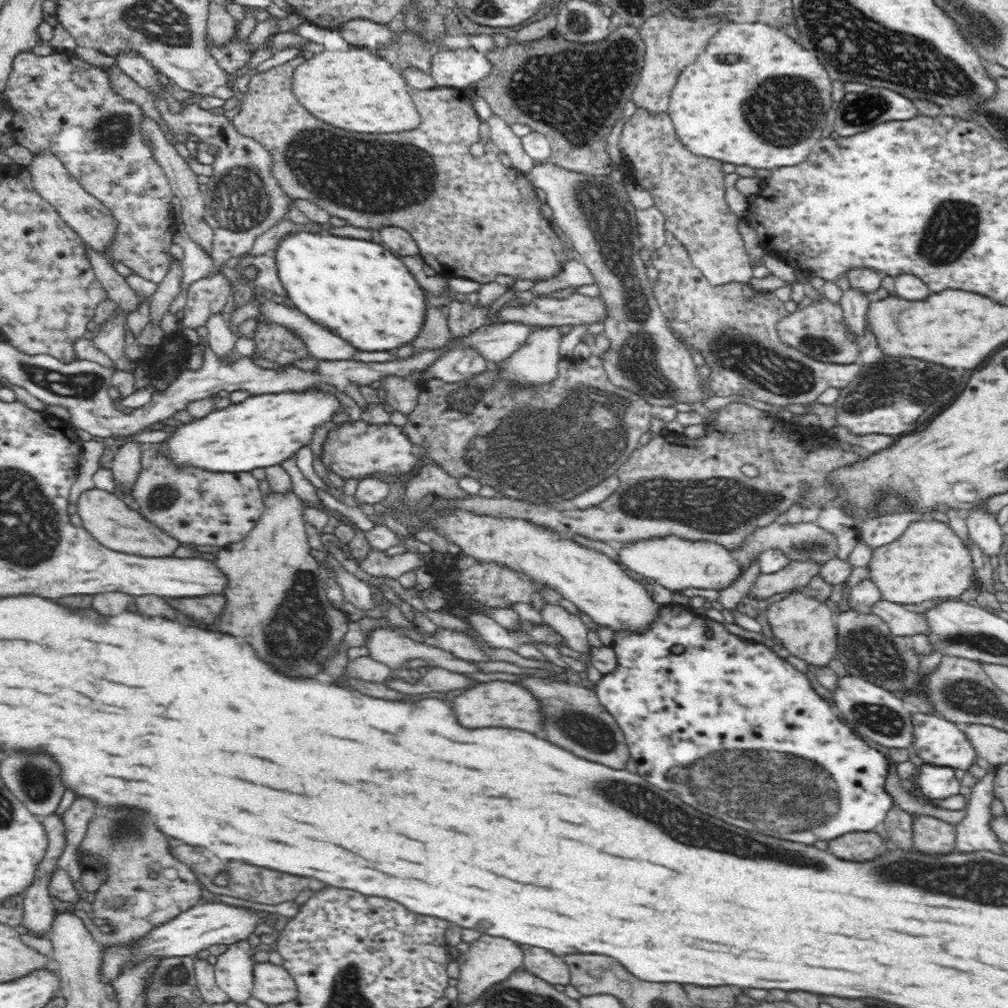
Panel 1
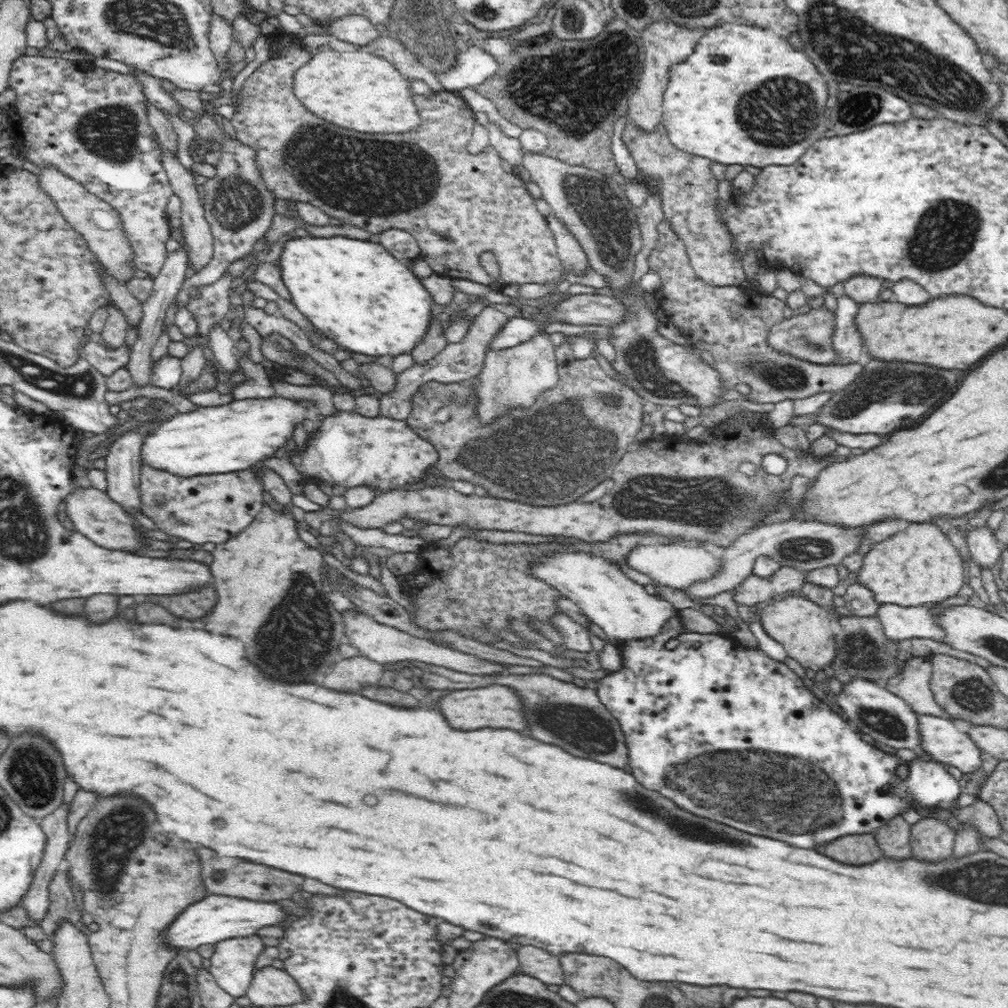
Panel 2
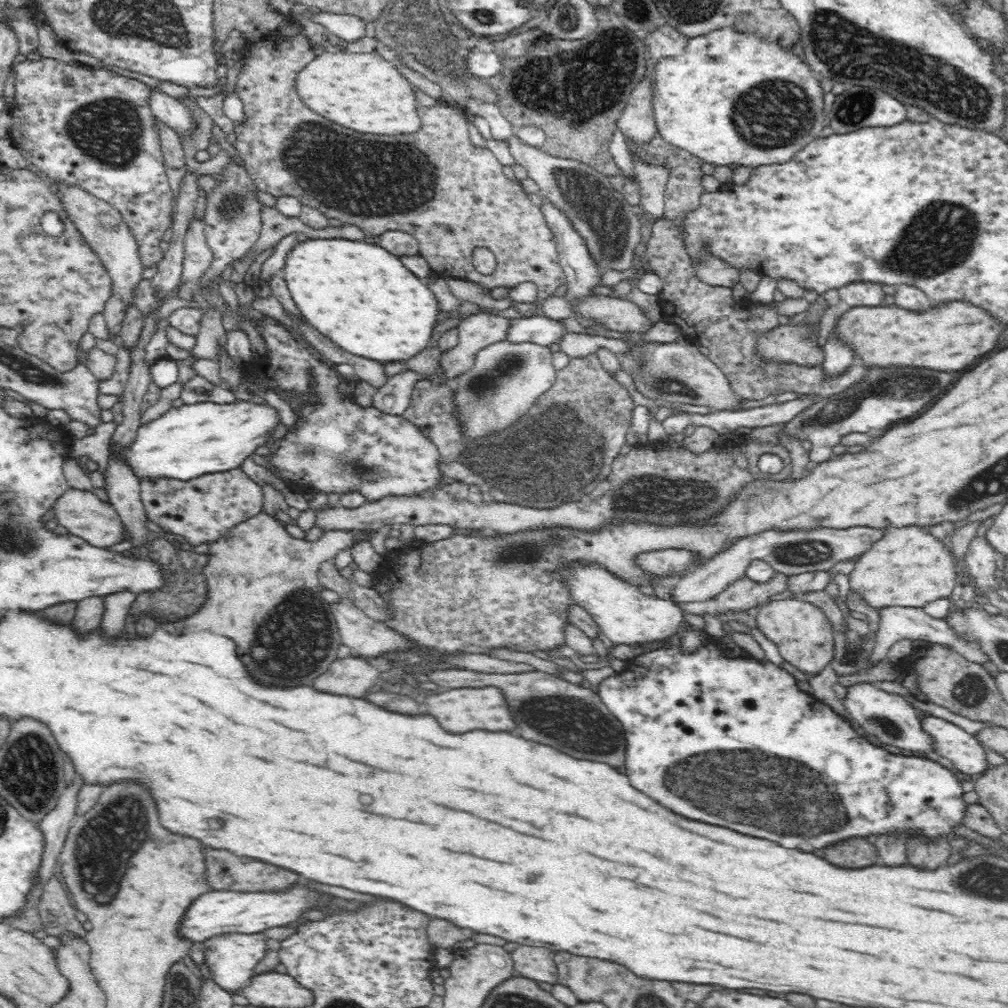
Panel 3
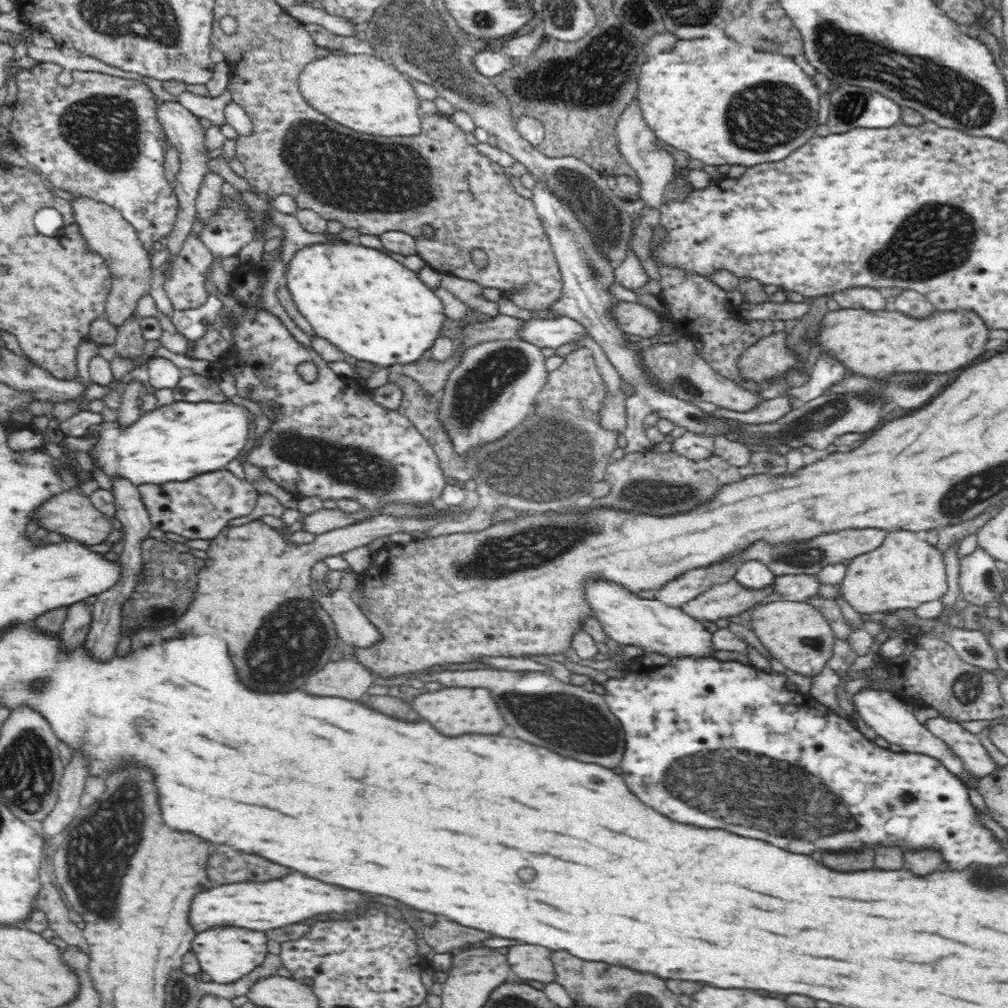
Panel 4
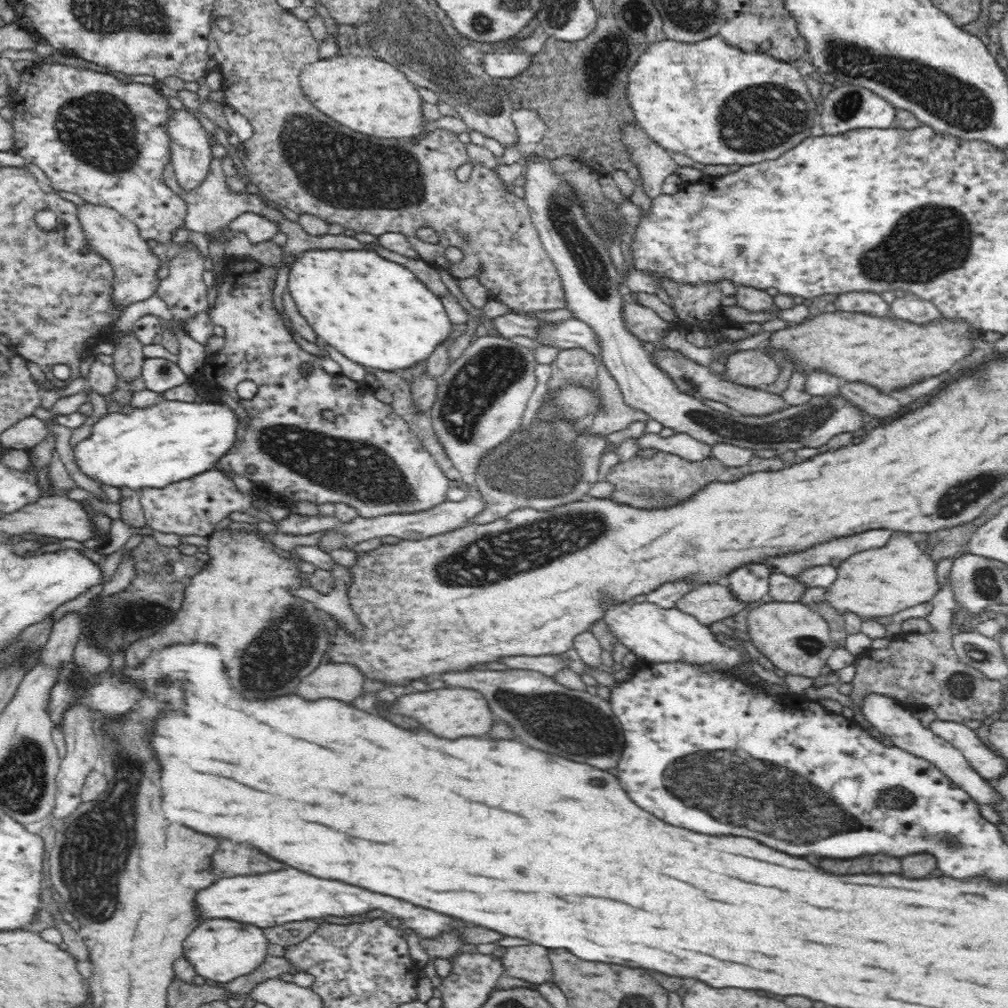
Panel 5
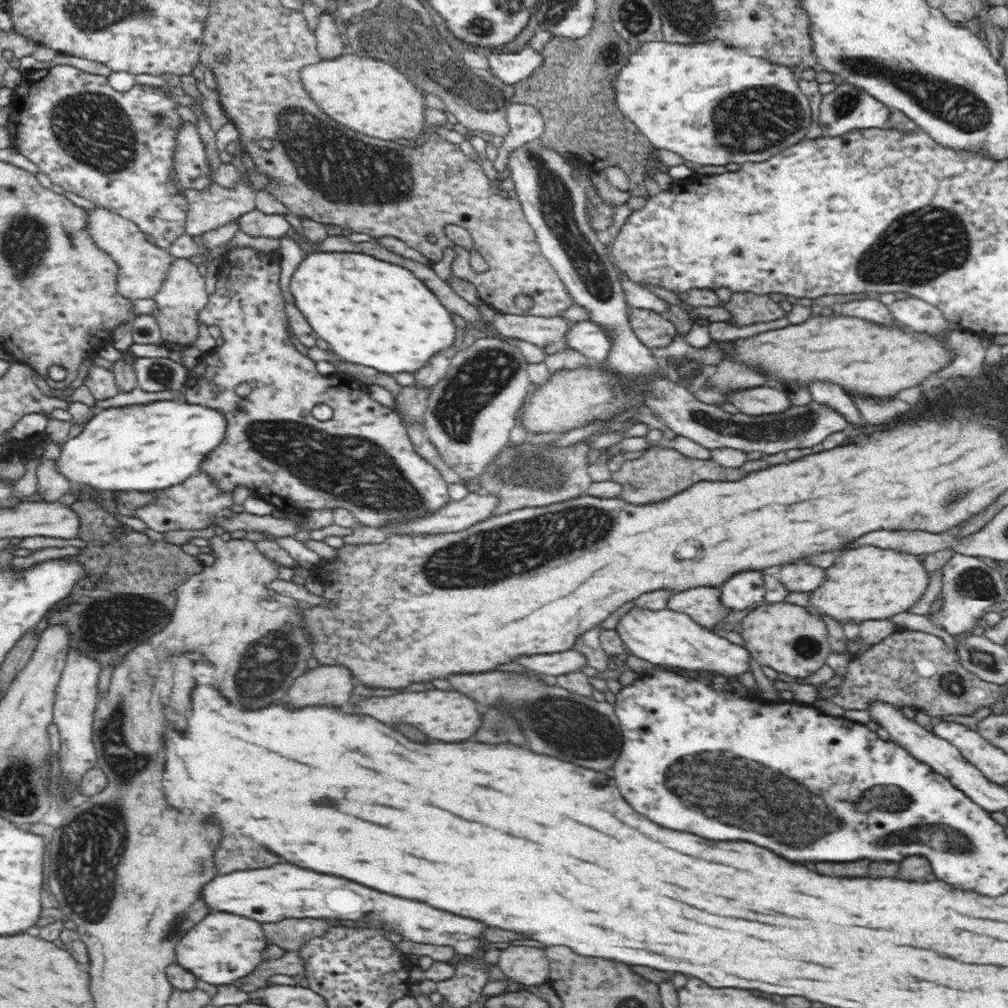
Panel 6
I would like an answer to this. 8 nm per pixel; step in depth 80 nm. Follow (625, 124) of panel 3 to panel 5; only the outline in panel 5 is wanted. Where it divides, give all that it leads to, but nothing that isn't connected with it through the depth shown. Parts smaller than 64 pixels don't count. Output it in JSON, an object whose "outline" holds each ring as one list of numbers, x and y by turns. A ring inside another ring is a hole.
{"outline":[[632,122,632,125,624,130,623,142,627,150,631,152,631,158,635,160,635,166,640,170,639,176,643,182,644,193,648,196,648,199,656,200,658,196,663,194,662,184,664,184,666,178,676,174,680,166,673,160,672,154,657,145,656,142,652,142,652,139,646,136,644,129,636,125,636,122]]}

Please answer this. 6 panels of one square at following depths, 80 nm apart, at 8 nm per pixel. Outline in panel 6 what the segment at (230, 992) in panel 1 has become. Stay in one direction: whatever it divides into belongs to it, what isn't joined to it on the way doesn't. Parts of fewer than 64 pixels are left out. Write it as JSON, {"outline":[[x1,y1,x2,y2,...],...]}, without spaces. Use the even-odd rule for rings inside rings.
{"outline":[[210,911,178,941,174,961,208,984,232,984,264,960,262,952,267,945,259,922,227,911]]}

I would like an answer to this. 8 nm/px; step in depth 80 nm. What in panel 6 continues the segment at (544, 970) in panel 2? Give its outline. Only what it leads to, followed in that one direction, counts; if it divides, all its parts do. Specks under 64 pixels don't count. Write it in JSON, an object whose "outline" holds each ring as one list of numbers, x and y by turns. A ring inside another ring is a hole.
{"outline":[[509,946,501,951,498,968,507,978,526,984,541,985,549,980,549,966,542,948]]}

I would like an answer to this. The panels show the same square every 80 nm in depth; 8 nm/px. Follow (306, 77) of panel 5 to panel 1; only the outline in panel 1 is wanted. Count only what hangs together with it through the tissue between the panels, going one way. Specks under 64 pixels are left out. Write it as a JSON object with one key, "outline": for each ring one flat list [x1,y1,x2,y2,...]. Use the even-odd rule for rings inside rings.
{"outline":[[364,47,350,49,350,52,325,49,311,54,294,69,294,96,312,116,350,132,388,134,414,130,420,125,421,118,404,78,392,64,368,50]]}

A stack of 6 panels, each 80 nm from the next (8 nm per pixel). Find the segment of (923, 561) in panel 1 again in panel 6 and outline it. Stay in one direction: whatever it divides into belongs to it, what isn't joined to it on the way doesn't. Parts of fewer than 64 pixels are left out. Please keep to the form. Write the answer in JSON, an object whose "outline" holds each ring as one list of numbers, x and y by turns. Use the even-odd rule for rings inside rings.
{"outline":[[866,545,836,557,833,566,825,570,825,581,812,592,810,612,828,614,844,624,844,620,862,623,882,620,899,612,907,612,917,603,929,587,930,575,924,557,895,548]]}

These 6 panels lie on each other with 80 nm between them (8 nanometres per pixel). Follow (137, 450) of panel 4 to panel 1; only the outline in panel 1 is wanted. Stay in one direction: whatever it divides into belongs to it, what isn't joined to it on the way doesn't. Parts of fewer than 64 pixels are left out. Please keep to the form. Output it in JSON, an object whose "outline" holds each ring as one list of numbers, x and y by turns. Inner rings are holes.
{"outline":[[318,388,306,391,290,391,284,393,270,393,252,396,239,404,228,406,226,410,216,410,202,420,178,426,172,436,166,440,166,454,174,460,176,465,191,465,192,468,209,470,212,473,242,473,250,472,254,468,265,468,280,465,291,458,302,448,310,446,314,430,324,426,324,422,332,422,335,415,345,413,340,399]]}

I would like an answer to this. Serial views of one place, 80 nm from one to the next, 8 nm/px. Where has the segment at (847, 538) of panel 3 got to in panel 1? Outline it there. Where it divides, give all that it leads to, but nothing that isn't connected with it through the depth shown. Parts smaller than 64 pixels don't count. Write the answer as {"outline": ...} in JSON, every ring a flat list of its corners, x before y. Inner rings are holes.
{"outline":[[815,522,798,523,794,525,784,525,780,523,772,523,768,526,755,530,753,535,747,538,747,541,734,553,738,555,743,568,750,566,750,562,754,556,759,556,764,550,768,548,777,548,792,561,804,560,804,558,811,558,812,560,819,560,819,562,829,561,838,555,838,544,834,535,822,529]]}

